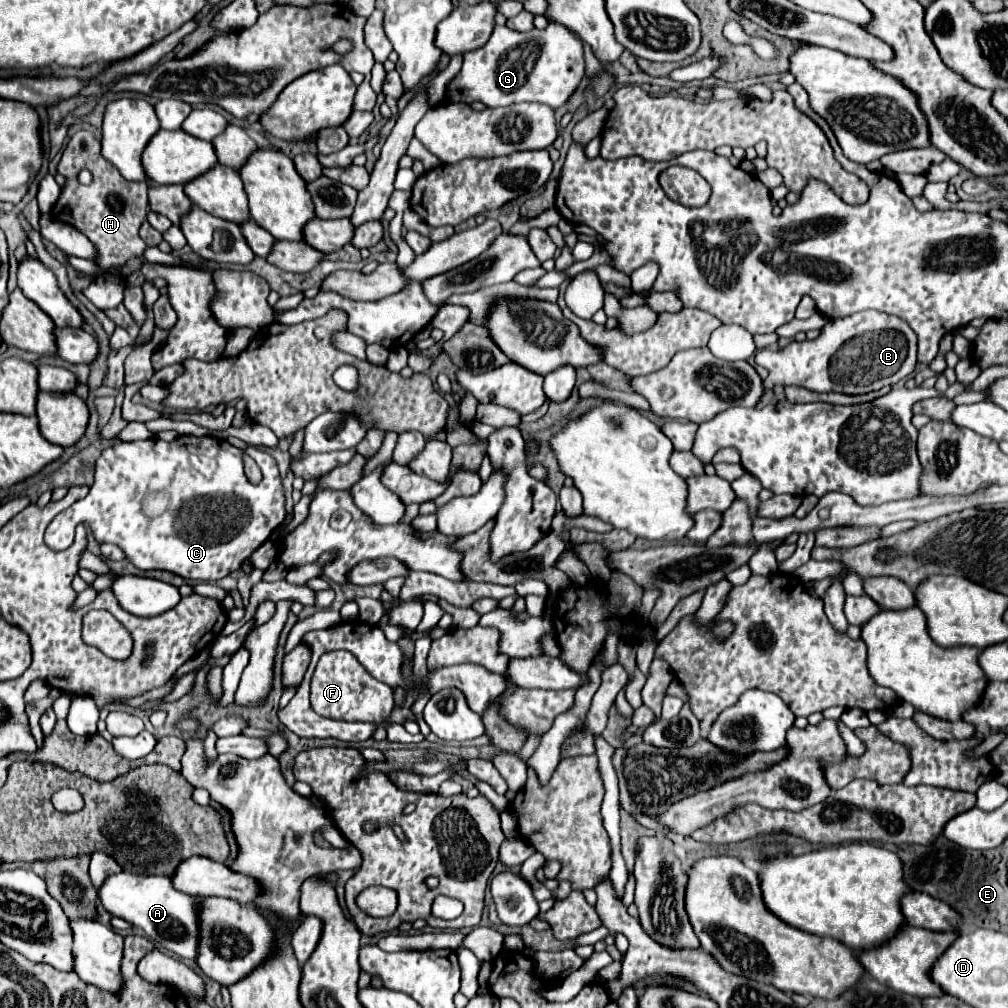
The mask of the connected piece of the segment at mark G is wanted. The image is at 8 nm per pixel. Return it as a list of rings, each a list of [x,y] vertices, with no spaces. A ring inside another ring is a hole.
[[[548,24],[544,30],[516,32],[506,26],[494,26],[490,40],[464,56],[460,74],[450,82],[446,98],[452,90],[460,90],[456,80],[462,80],[462,102],[482,102],[488,108],[510,106],[518,102],[540,102],[550,108],[564,106],[578,90],[584,78],[584,46],[564,26]]]

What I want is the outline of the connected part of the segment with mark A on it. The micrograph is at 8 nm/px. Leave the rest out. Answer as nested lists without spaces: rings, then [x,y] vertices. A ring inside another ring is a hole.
[[[118,872],[102,882],[98,888],[98,898],[112,916],[118,916],[144,930],[148,938],[166,950],[182,958],[194,958],[198,954],[198,898],[178,892],[168,876]]]

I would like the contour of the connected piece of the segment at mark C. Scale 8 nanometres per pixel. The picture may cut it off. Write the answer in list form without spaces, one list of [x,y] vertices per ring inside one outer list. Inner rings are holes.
[[[178,436],[172,442],[160,438],[148,438],[140,442],[116,442],[102,452],[96,462],[94,484],[86,498],[78,500],[64,512],[60,512],[48,525],[45,544],[54,551],[63,551],[73,543],[75,528],[78,524],[88,524],[94,538],[104,544],[118,544],[126,558],[140,570],[168,570],[188,580],[210,580],[216,582],[240,568],[250,554],[260,548],[268,536],[286,518],[286,498],[284,486],[278,472],[276,460],[256,446],[240,450],[226,440],[204,436]],[[242,456],[252,456],[264,478],[258,486],[250,484],[244,474]],[[150,492],[164,492],[170,496],[166,512],[158,518],[148,518],[142,514],[142,500]]]

